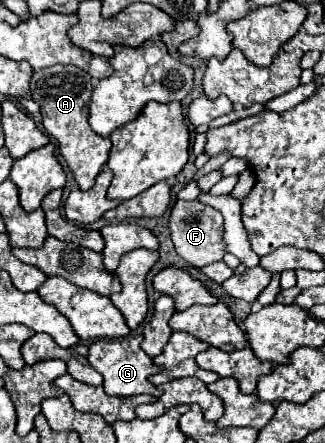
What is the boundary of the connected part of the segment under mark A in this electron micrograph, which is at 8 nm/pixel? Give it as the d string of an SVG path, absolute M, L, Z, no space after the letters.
M52 65L46 69L34 71L30 81L30 91L34 101L40 105L42 125L46 133L58 143L58 151L64 157L80 189L88 191L110 153L110 139L100 137L88 125L92 77L86 71L72 65Z

